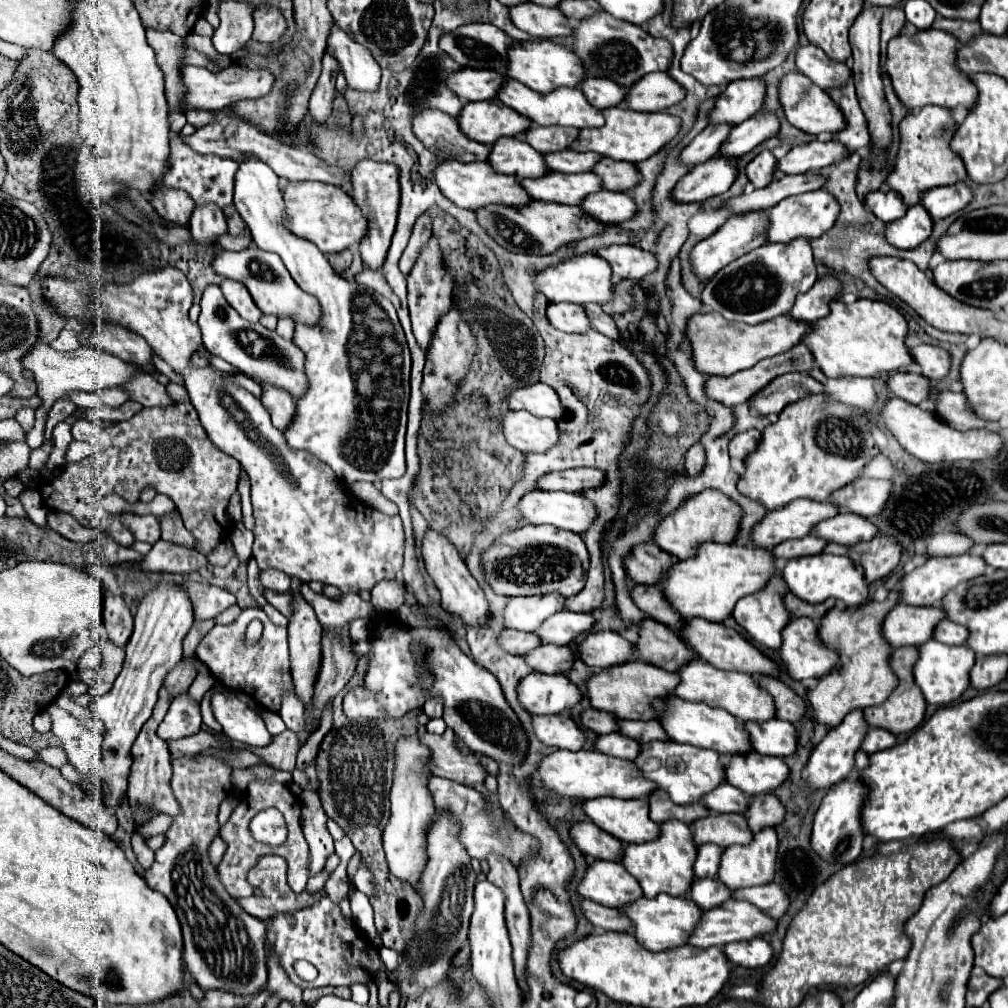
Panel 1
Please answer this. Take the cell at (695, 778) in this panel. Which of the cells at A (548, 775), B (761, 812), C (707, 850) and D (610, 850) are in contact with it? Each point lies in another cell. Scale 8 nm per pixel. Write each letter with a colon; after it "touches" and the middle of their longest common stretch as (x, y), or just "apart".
A: touches (643, 776)
B: apart
C: apart
D: apart

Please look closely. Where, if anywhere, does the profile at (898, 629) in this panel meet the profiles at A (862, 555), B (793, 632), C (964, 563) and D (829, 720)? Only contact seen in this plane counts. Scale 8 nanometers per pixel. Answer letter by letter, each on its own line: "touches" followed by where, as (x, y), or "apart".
A: apart
B: apart
C: touches (917, 607)
D: touches (881, 627)

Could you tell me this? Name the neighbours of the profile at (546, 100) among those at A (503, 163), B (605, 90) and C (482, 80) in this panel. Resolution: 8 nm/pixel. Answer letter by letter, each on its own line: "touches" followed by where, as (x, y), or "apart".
A: apart
B: touches (588, 100)
C: touches (499, 87)

